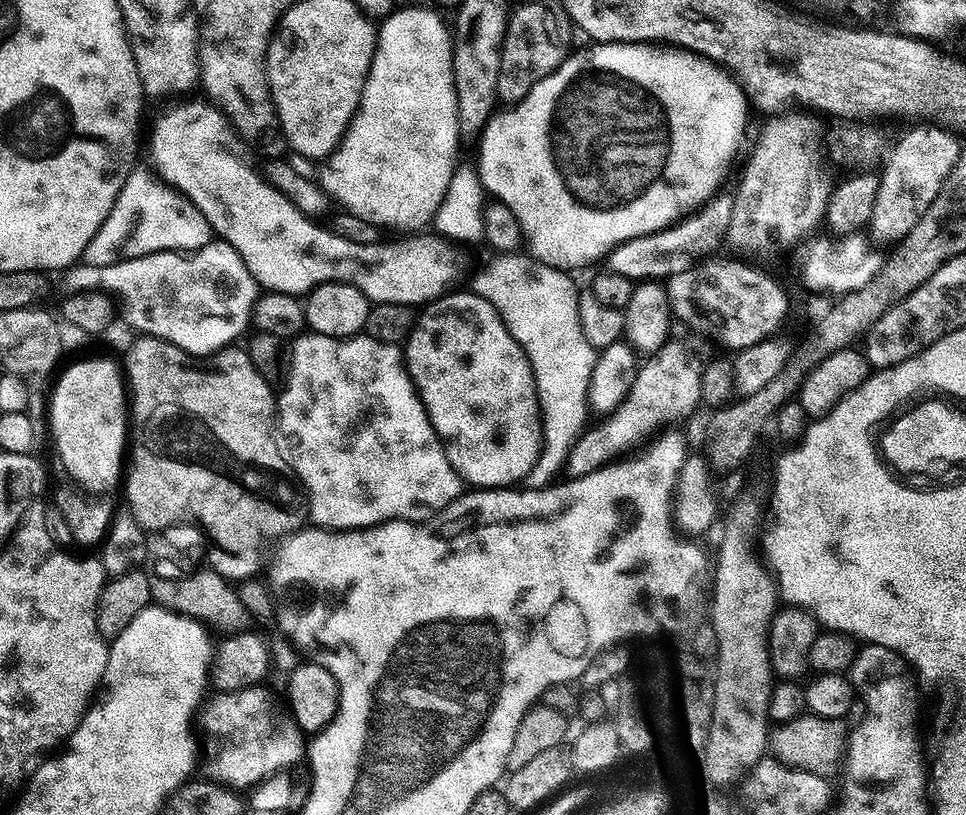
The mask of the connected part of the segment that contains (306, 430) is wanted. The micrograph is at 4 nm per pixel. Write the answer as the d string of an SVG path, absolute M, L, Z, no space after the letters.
M308 330L295 337L290 344L290 363L286 368L286 379L279 389L276 400L274 431L278 454L286 458L286 462L300 479L306 497L308 514L315 527L343 530L369 528L375 524L385 524L387 520L428 520L434 513L441 512L446 506L450 506L450 502L454 502L462 495L460 475L456 473L454 466L448 460L444 452L444 441L434 430L424 404L419 394L416 393L416 387L413 386L412 379L408 376L408 370L404 366L403 351L397 345L375 340L373 336L361 334L350 336L347 340L339 340Z

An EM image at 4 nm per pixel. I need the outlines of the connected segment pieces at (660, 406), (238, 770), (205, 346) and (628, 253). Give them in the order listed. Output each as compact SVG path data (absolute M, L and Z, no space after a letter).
M669 338L658 351L645 359L648 360L645 364L643 361L637 367L636 377L626 398L605 419L608 421L598 428L589 427L574 442L566 465L569 477L597 472L604 465L635 453L639 444L647 445L657 434L663 433L669 426L676 426L679 420L686 419L696 407L701 407L702 360L686 345L687 343Z
M264 686L221 692L213 697L198 712L203 779L233 790L248 790L273 773L291 769L291 764L305 759L305 733L301 732L291 715L276 709L271 694Z
M219 238L213 239L211 244L202 246L197 252L189 252L187 254L182 252L155 252L154 254L146 254L145 256L139 256L138 258L123 260L122 262L111 264L110 266L90 266L83 262L77 262L66 269L66 276L68 276L67 291L69 293L98 291L100 289L105 290L118 299L118 308L121 313L124 311L125 322L128 323L130 327L137 328L135 330L137 333L170 342L193 358L210 356L213 352L219 352L220 349L227 348L233 342L239 341L236 339L238 339L244 331L249 331L252 307L256 304L258 295L258 285L256 280L250 274L250 270L246 270L246 262L242 262L242 258L238 258L238 250L234 250L234 246L230 246L225 240Z
M718 194L708 200L704 207L697 209L690 216L677 221L671 228L664 228L654 234L640 235L638 238L628 239L619 244L609 253L609 269L633 282L654 282L667 280L674 274L688 270L696 263L711 257L720 244L727 239L730 217L733 214L732 196Z

